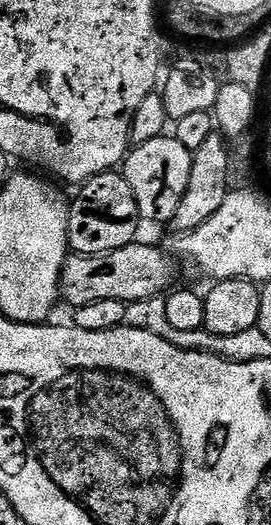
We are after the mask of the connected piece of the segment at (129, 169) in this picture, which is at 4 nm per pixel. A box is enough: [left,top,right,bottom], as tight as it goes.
[121,134,192,225]

